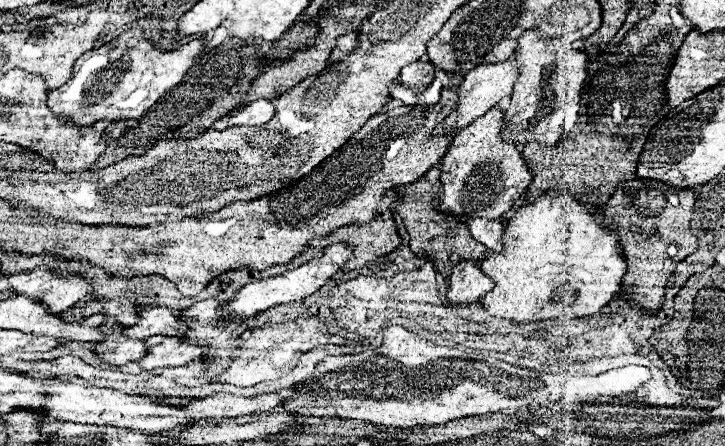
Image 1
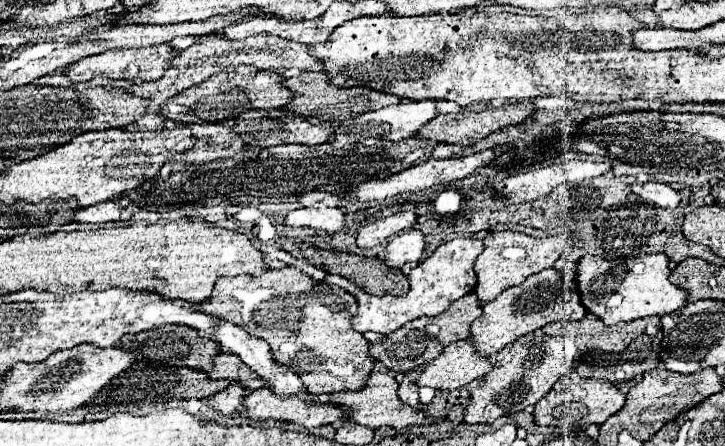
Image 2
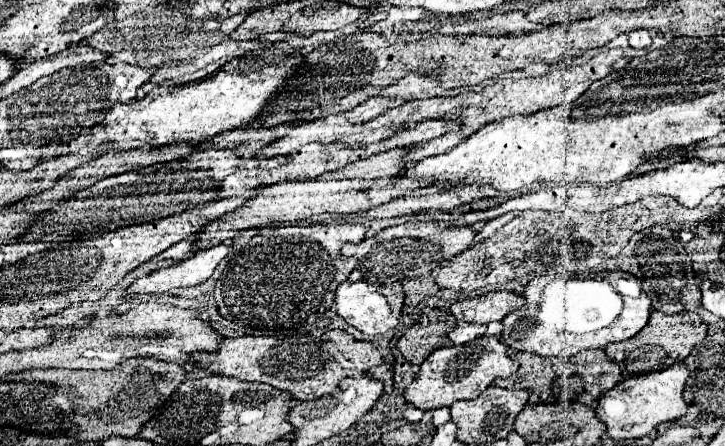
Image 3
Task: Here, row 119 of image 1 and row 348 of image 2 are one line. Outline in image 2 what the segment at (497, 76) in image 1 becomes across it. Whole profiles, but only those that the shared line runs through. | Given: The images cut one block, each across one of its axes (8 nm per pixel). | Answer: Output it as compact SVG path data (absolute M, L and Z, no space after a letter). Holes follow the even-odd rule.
M462 340L450 344L436 360L426 364L416 384L440 390L456 390L490 372L492 366L494 364L490 358L478 356L474 340Z

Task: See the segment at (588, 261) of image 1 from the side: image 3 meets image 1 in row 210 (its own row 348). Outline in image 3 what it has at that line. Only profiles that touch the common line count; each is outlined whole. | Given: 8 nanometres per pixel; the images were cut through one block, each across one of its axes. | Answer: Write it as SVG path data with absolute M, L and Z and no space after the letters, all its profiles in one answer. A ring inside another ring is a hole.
M620 272L586 274L584 278L538 276L522 292L526 304L502 320L502 340L506 346L532 352L544 358L570 358L580 350L604 348L610 342L622 342L636 336L650 318L652 302L642 292L636 276ZM612 290L624 300L620 316L612 322Z

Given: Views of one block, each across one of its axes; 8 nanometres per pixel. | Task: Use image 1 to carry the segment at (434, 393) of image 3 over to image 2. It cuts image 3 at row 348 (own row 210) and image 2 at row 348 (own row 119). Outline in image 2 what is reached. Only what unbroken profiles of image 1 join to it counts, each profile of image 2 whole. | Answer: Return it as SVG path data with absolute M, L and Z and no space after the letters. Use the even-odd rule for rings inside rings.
M546 268L538 274L528 276L520 286L506 288L500 296L484 306L484 312L478 320L472 322L470 332L474 342L478 344L478 352L482 356L490 356L500 352L504 346L520 338L522 334L530 334L548 322L554 320L572 320L574 306L582 306L578 296L576 272L562 272L556 268Z

